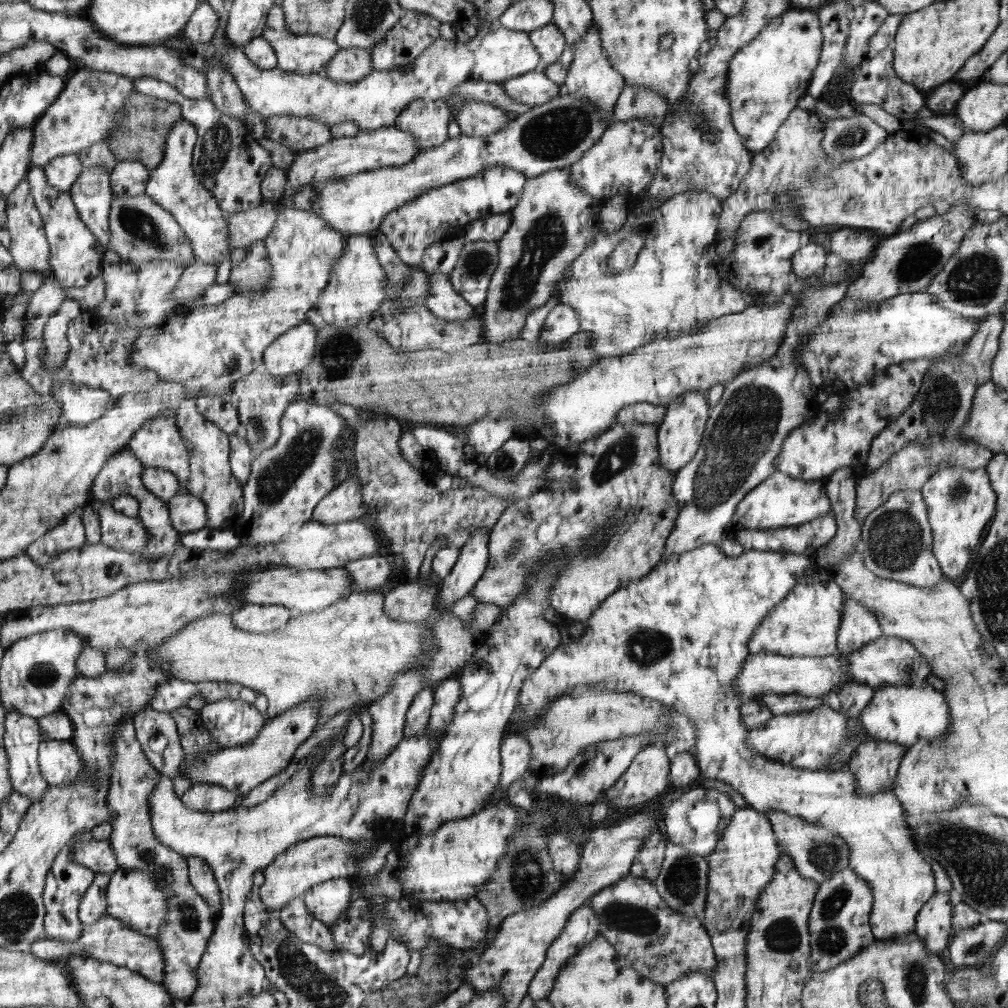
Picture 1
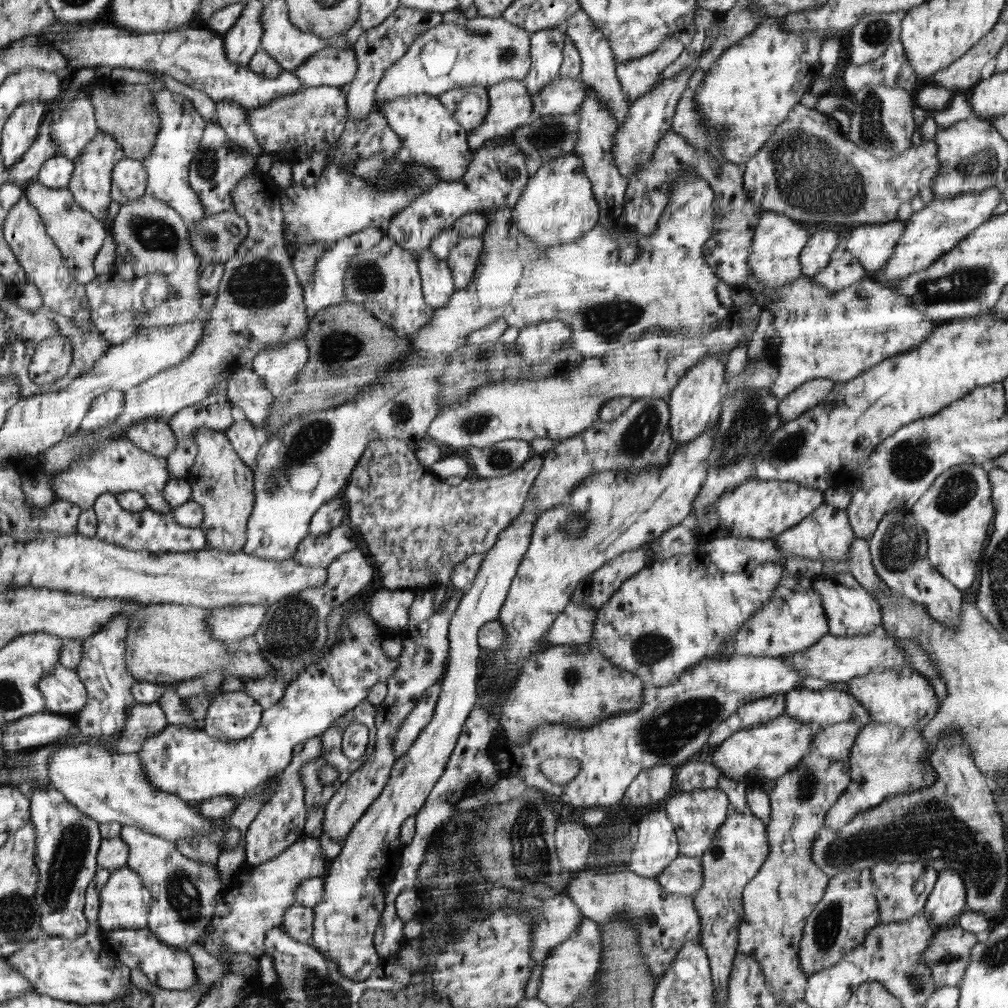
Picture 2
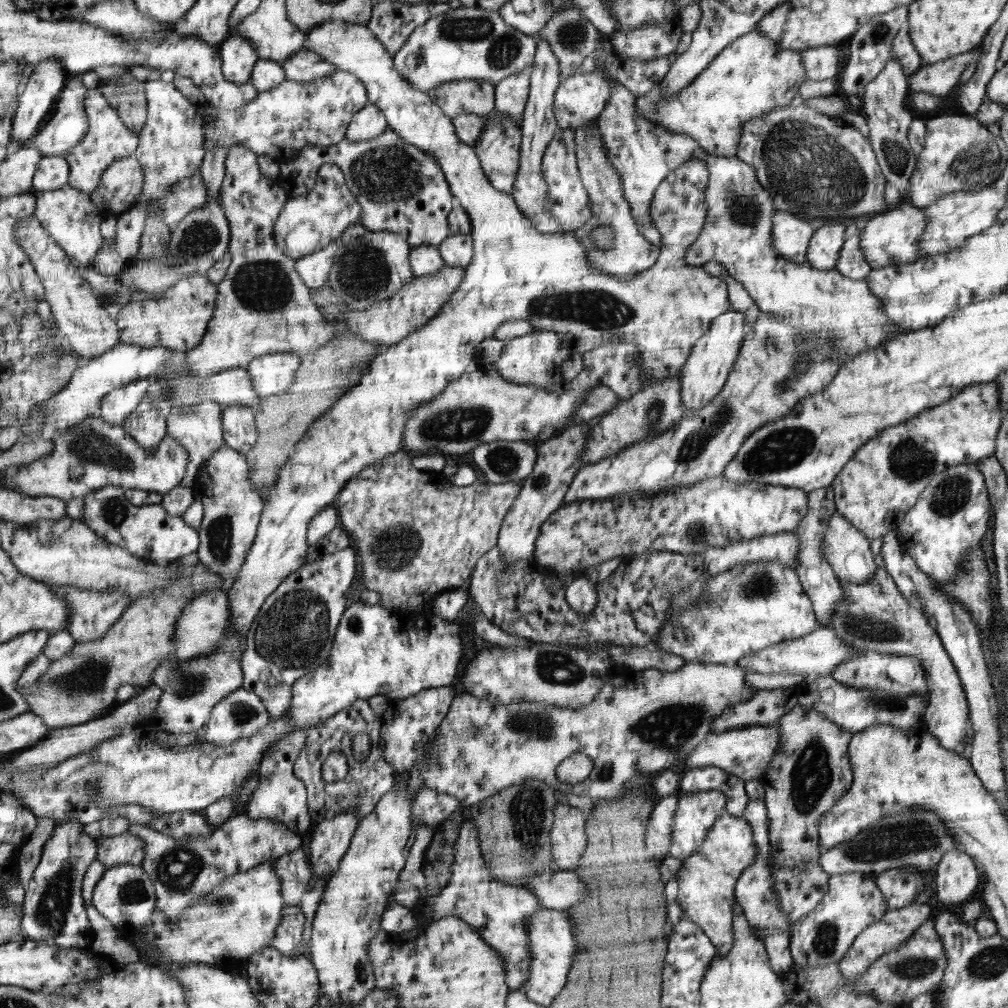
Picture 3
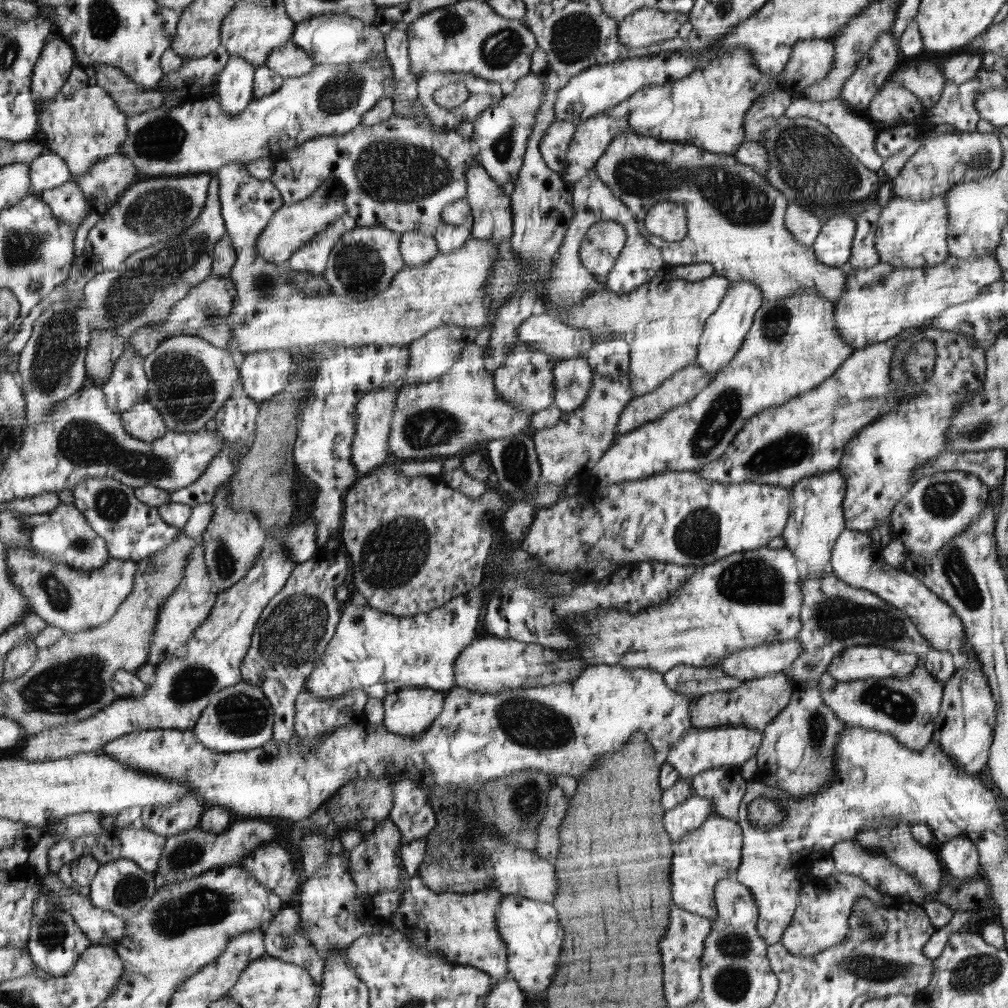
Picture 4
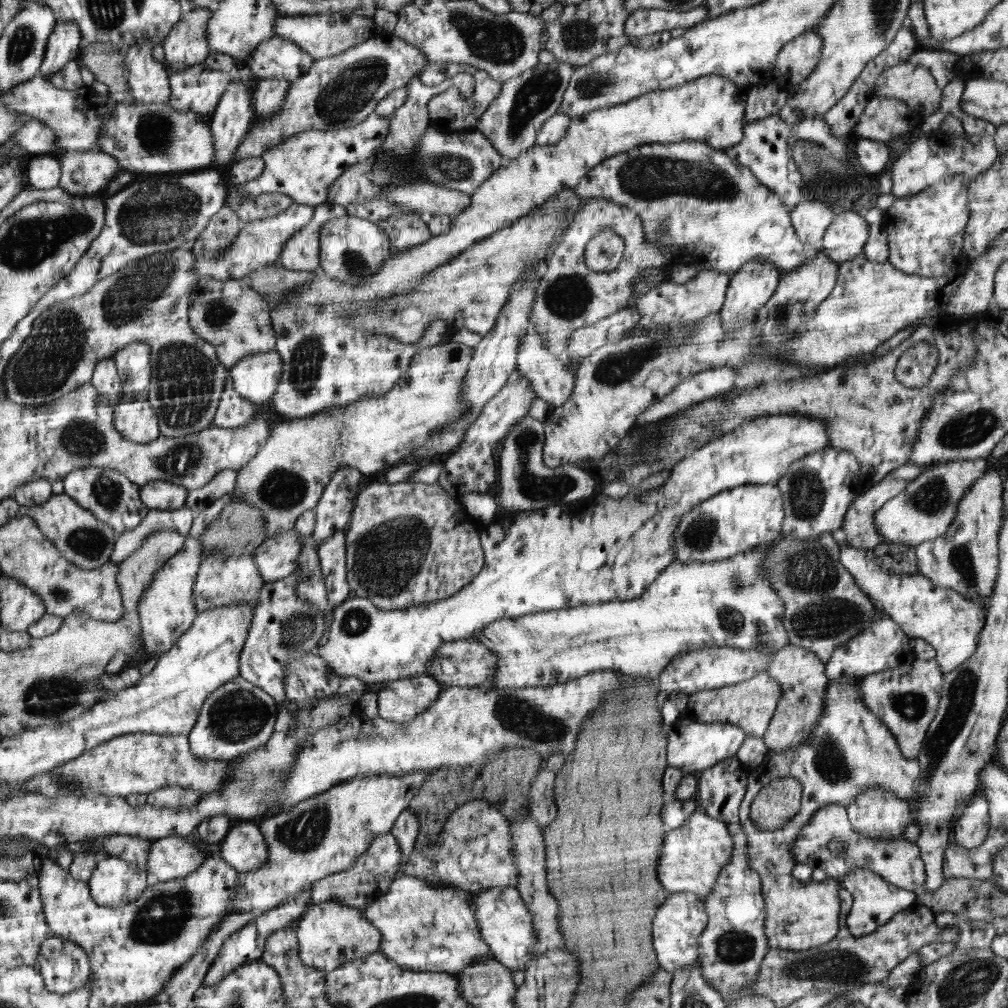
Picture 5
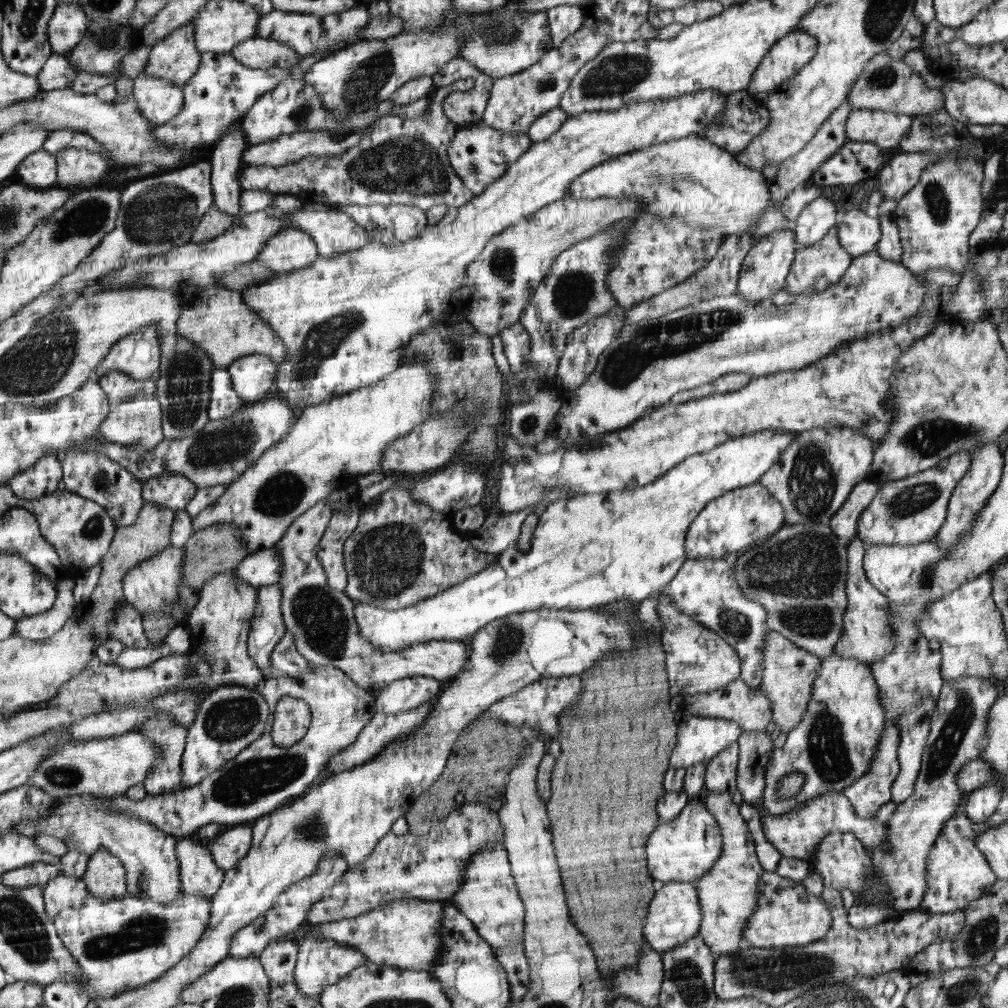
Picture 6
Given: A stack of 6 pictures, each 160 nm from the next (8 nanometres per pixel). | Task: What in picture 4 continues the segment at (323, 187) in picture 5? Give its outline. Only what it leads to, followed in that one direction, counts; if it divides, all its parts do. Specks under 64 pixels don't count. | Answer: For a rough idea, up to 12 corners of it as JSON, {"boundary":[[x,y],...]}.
{"boundary":[[360,124],[285,152],[293,205],[330,177],[360,227],[433,237],[480,162],[456,130]]}

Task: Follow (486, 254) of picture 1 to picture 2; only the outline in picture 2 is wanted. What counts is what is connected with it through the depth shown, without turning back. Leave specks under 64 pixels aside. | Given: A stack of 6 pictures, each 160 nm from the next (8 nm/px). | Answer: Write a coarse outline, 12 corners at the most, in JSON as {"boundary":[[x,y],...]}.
{"boundary":[[478,236],[461,237],[446,261],[454,289],[470,284],[482,253]]}

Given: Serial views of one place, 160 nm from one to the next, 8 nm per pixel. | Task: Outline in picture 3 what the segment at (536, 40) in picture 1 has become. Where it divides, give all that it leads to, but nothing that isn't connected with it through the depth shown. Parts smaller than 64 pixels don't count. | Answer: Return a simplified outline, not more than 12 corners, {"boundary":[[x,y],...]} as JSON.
{"boundary":[[542,39],[521,116],[522,153],[511,195],[537,229],[560,233],[542,166],[559,129],[561,78]]}

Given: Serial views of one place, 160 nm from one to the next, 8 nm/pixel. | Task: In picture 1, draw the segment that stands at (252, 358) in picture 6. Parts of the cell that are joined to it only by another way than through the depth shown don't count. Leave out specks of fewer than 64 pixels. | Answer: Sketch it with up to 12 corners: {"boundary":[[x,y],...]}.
{"boundary":[[317,327],[287,330],[263,354],[281,380],[314,361]]}

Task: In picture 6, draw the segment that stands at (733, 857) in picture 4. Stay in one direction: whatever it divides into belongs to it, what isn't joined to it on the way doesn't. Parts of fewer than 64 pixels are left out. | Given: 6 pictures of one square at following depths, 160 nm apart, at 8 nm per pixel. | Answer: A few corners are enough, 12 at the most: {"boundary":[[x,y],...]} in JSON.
{"boundary":[[704,802],[660,819],[646,843],[654,881],[692,883],[723,853]]}

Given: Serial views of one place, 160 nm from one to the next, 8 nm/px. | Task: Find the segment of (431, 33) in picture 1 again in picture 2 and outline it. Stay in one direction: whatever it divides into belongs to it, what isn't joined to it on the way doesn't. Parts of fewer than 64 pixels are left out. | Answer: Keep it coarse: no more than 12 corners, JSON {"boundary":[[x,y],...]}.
{"boundary":[[402,4],[354,43],[347,122],[364,120],[385,70],[443,22]]}

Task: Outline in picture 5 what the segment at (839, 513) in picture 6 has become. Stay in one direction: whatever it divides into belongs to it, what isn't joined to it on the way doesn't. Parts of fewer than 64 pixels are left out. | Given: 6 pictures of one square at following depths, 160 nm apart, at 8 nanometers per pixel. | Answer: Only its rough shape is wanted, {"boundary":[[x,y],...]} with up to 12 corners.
{"boundary":[[906,463],[859,491],[842,525],[847,544],[874,549],[885,540],[876,511],[929,465]]}

